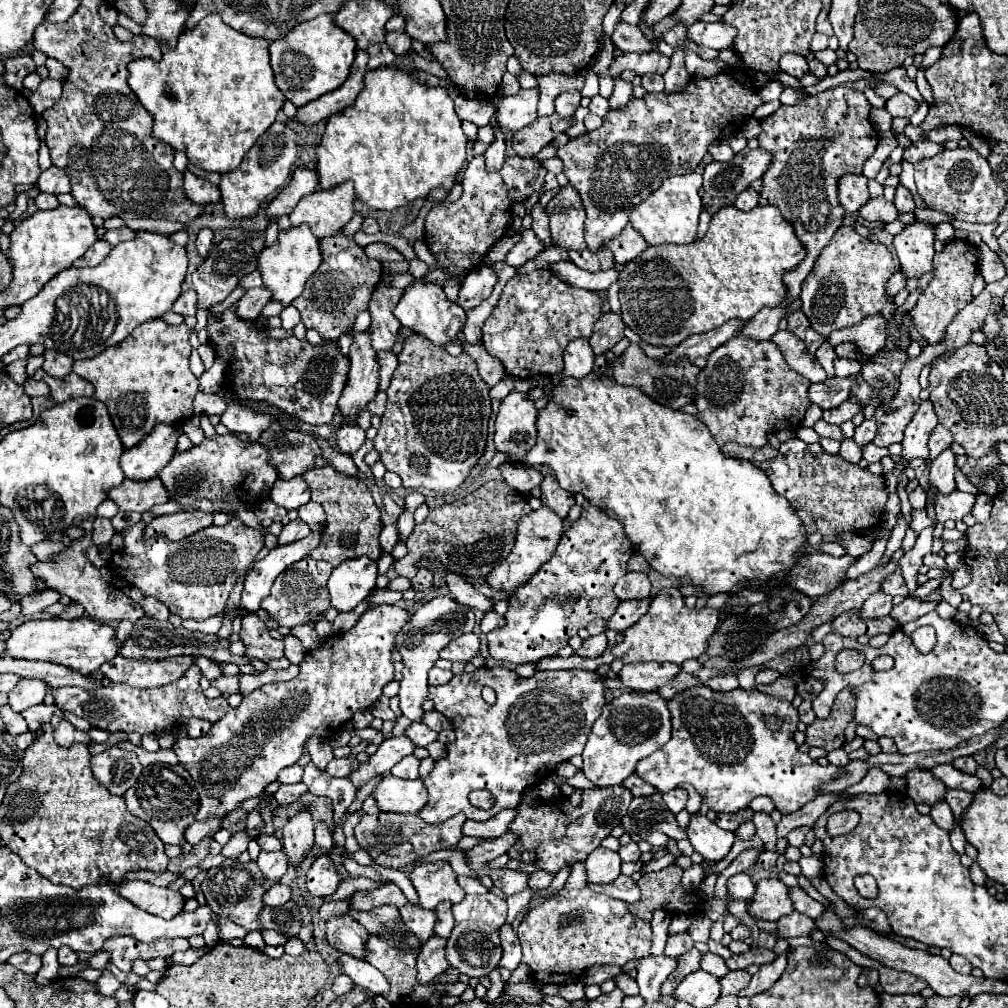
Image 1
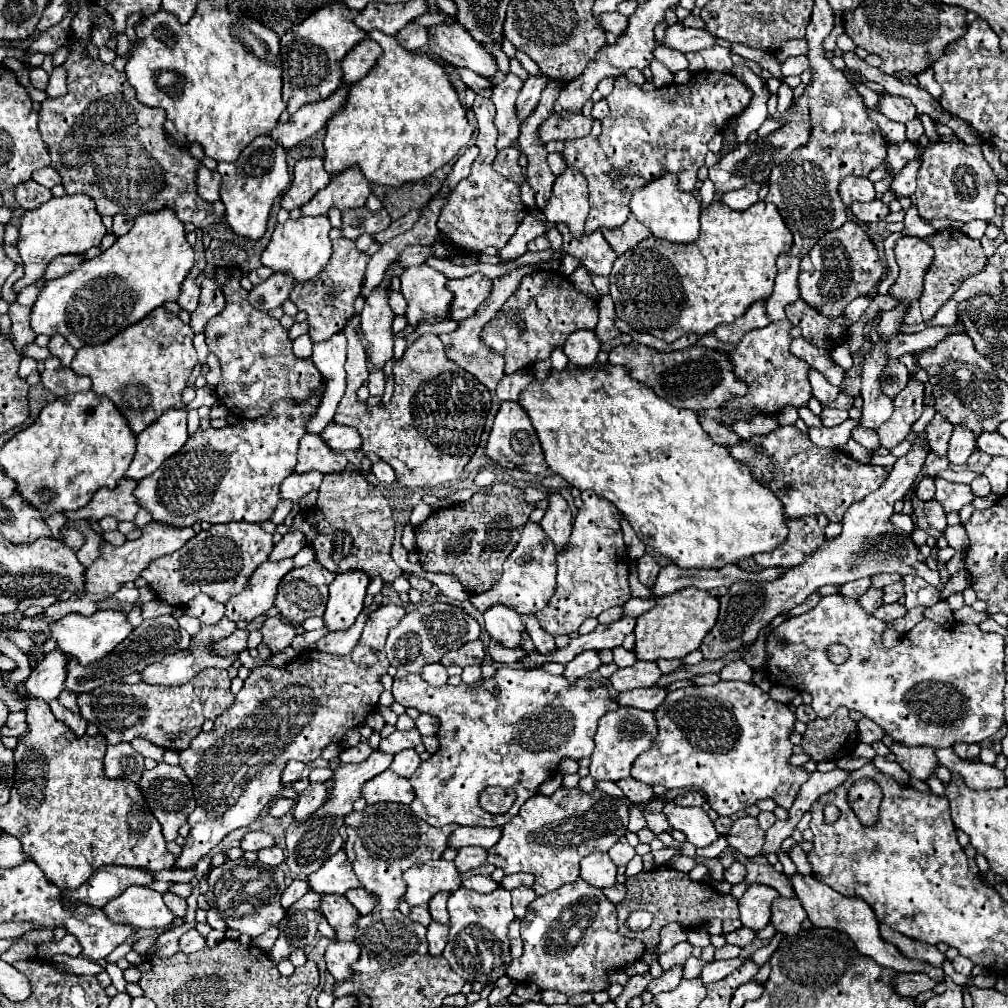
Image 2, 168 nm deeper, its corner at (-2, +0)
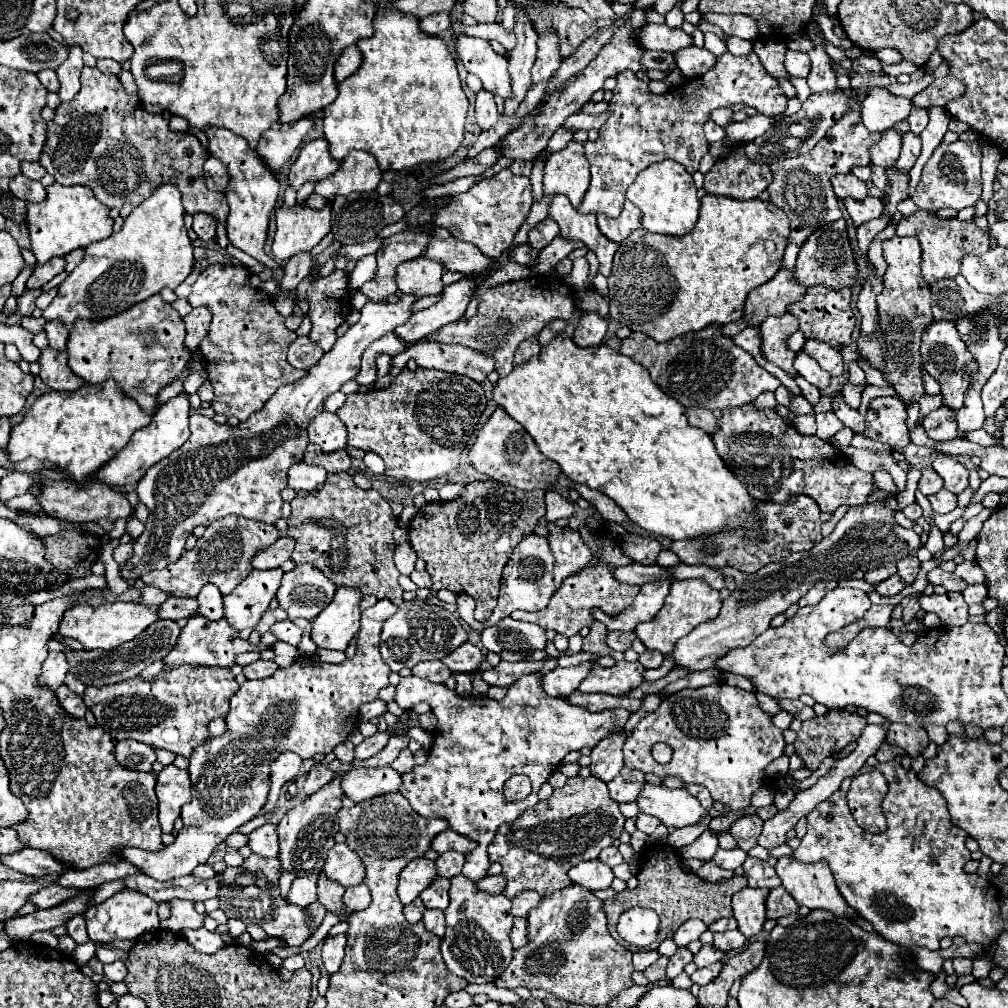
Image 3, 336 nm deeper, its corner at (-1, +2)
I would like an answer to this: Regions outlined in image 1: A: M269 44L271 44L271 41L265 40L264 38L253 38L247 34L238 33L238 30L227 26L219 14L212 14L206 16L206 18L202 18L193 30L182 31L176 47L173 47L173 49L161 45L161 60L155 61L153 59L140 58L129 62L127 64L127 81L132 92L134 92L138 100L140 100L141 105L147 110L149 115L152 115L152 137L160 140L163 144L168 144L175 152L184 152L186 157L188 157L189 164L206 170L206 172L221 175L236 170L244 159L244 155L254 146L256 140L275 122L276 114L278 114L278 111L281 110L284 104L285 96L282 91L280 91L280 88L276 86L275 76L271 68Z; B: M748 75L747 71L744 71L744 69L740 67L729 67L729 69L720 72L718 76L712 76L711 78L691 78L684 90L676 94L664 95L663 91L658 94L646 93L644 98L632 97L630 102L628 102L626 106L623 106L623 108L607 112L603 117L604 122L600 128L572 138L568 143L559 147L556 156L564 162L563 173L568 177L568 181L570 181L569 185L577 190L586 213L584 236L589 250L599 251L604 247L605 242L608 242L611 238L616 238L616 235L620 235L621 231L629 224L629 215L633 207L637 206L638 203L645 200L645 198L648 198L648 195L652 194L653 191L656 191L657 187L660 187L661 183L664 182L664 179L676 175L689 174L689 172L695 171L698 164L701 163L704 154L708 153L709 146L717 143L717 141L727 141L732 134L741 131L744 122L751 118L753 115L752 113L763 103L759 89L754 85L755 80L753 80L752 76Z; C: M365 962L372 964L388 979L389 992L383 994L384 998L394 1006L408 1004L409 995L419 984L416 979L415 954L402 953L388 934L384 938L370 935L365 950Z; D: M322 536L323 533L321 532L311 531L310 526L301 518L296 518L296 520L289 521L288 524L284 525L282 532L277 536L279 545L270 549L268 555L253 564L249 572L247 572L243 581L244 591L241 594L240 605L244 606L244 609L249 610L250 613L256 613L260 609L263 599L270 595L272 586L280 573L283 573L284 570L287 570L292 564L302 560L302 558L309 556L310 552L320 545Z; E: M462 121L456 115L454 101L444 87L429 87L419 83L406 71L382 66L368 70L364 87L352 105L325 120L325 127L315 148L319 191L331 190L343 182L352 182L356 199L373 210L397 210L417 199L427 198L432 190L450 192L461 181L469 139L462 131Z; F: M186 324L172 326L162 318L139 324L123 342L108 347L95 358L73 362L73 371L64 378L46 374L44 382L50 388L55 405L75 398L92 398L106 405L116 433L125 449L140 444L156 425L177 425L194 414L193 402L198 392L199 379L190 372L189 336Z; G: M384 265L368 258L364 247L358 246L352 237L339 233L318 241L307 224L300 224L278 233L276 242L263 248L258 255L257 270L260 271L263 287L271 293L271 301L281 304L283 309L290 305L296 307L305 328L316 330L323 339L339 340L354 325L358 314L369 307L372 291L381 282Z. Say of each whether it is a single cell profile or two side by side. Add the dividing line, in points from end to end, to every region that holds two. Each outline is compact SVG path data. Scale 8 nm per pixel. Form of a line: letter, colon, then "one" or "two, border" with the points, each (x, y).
A: one
B: one
C: one
D: two, border (310, 530), (300, 539), (279, 545)
E: one
F: two, border (73, 372), (91, 383), (94, 396)
G: two, border (319, 241), (321, 261), (314, 273), (306, 281), (304, 289), (299, 296), (290, 304)

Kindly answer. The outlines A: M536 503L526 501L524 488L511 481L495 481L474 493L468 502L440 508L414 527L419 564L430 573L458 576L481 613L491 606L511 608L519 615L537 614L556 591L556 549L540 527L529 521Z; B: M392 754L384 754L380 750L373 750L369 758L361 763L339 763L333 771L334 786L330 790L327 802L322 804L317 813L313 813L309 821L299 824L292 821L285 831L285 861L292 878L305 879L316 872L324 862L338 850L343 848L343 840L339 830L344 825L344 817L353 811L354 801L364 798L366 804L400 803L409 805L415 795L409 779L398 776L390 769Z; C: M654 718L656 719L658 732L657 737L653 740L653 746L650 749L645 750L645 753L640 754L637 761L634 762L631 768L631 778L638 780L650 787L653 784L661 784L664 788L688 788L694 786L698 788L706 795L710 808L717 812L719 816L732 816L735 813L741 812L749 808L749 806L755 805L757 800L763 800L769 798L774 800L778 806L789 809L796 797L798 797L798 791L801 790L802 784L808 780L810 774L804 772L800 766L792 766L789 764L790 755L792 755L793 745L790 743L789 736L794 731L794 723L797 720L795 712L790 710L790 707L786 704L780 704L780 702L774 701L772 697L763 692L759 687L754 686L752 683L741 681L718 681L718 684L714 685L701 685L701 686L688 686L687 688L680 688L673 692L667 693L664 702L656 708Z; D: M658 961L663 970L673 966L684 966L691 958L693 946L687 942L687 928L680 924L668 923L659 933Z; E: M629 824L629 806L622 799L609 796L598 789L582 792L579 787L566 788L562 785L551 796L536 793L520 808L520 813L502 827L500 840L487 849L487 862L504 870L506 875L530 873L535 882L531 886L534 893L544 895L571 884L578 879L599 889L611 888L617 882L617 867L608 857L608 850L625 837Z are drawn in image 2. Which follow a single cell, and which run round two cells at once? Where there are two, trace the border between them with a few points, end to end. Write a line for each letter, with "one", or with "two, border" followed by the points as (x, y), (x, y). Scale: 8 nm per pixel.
A: two, border (528, 520), (521, 529), (518, 541), (503, 561), (498, 580), (489, 589), (470, 595)
B: two, border (389, 769), (385, 769), (371, 777), (361, 788), (361, 795)
C: one
D: two, border (686, 941), (679, 941), (669, 950), (659, 955)
E: two, border (606, 853), (604, 851), (588, 853), (578, 863), (579, 878)

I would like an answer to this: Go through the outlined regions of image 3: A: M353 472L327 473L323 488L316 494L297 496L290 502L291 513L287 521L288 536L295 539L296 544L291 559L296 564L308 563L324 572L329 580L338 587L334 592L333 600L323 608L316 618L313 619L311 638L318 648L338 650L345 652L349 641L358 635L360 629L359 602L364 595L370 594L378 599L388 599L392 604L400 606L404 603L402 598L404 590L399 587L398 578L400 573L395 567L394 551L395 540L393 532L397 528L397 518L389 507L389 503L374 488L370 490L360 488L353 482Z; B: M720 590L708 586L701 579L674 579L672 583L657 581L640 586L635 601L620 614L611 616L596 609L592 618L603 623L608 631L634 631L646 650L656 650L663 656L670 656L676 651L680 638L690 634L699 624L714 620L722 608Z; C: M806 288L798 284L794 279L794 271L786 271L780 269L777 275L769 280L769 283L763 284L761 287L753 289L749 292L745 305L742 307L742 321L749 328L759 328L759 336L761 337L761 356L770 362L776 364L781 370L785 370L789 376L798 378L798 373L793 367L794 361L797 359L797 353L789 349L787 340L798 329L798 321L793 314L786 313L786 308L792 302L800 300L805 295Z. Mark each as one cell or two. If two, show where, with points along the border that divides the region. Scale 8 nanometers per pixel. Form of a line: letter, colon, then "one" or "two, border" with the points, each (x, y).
A: two, border (338, 587), (340, 585), (356, 586), (363, 595)
B: two, border (670, 583), (669, 591), (654, 616), (647, 621), (640, 622), (634, 630)
C: two, border (785, 313), (777, 316), (769, 315), (759, 327)

